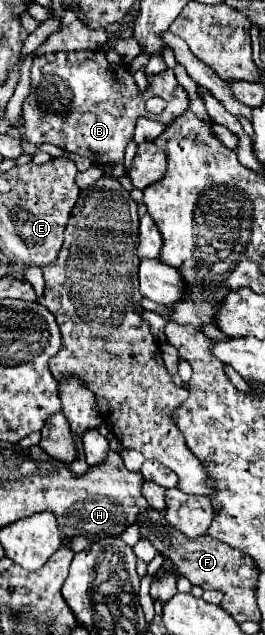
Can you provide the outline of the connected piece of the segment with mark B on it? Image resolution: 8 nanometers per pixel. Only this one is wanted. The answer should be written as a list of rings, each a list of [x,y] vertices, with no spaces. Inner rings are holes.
[[[74,50],[74,52],[52,52],[34,58],[32,64],[32,76],[30,76],[30,94],[24,100],[22,106],[22,152],[24,154],[36,154],[42,144],[54,144],[62,150],[86,156],[90,160],[96,160],[96,164],[122,164],[124,162],[124,150],[126,144],[134,136],[136,120],[142,116],[154,118],[162,124],[170,124],[178,112],[184,112],[188,108],[188,94],[178,84],[174,72],[168,68],[156,76],[148,78],[148,90],[138,92],[132,76],[128,74],[124,64],[110,64],[104,60],[100,50]],[[150,96],[160,96],[168,100],[168,106],[162,114],[152,114],[146,110],[146,100]]]

